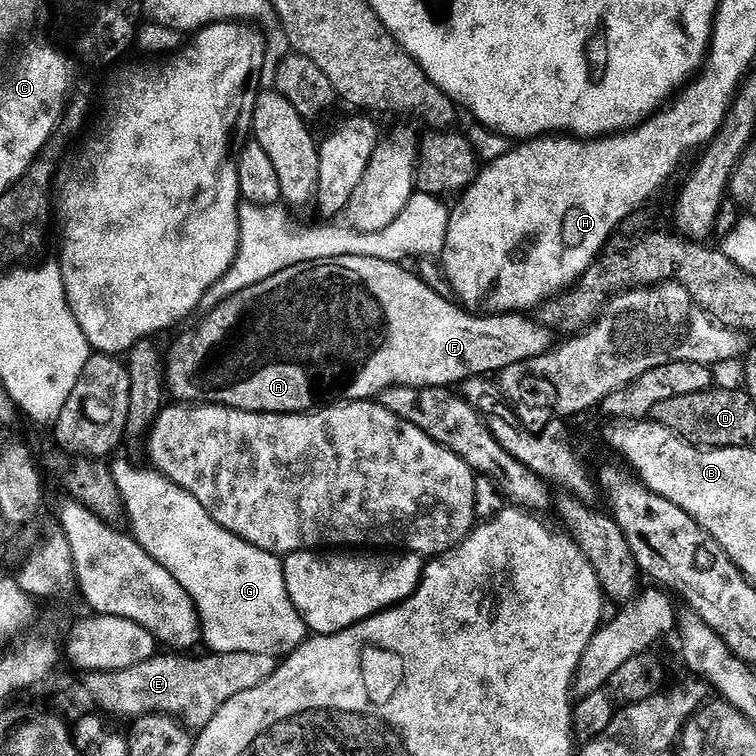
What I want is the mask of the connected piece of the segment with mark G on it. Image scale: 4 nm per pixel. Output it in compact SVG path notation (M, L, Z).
M113 459L110 465L123 496L123 507L128 507L129 514L140 520L140 529L135 530L134 536L193 596L201 621L208 628L210 626L220 630L220 636L207 637L206 644L208 642L209 649L213 653L241 651L249 654L276 654L279 653L279 648L299 648L309 635L310 629L294 606L284 577L281 557L236 536L229 528L224 528L205 510L204 503L198 497L187 489L180 488L167 476L155 470L143 472L130 461L118 459Z

